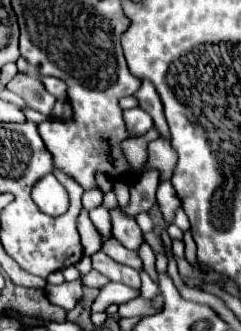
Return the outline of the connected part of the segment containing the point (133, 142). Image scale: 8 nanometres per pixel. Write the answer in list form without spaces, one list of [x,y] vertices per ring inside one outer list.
[[[151,128],[146,134],[140,138],[130,138],[121,143],[121,147],[125,158],[135,173],[140,173],[147,160],[148,143],[160,136],[156,128]]]

